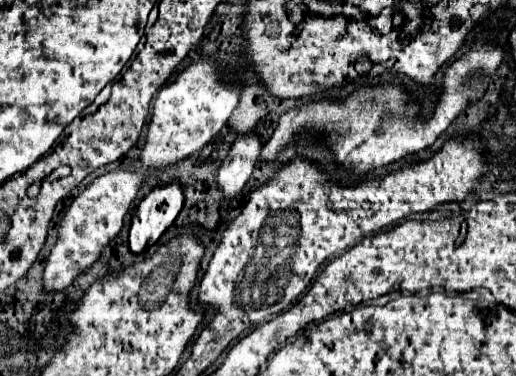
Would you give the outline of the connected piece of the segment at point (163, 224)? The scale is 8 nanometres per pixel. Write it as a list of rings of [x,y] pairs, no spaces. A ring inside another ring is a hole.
[[[172,182],[164,188],[146,194],[132,218],[130,242],[128,242],[130,252],[142,254],[148,248],[152,248],[178,218],[182,202],[184,196],[178,182]]]

